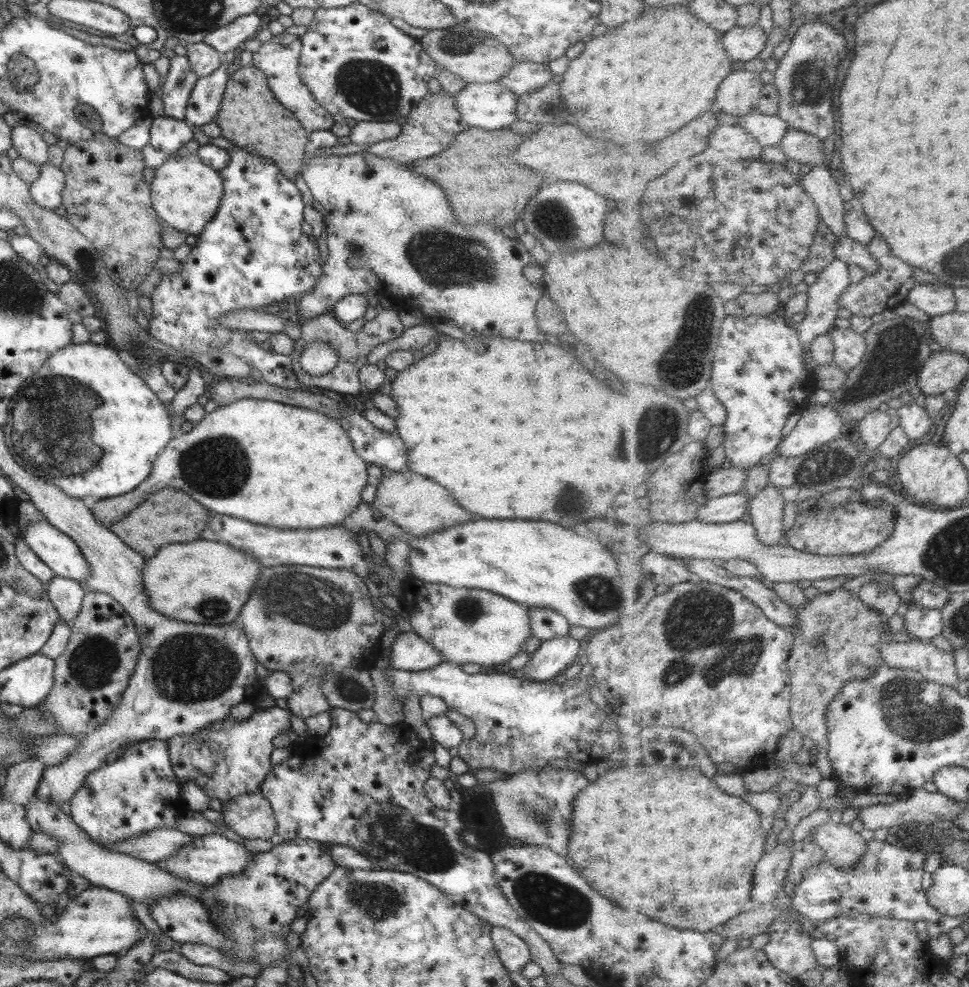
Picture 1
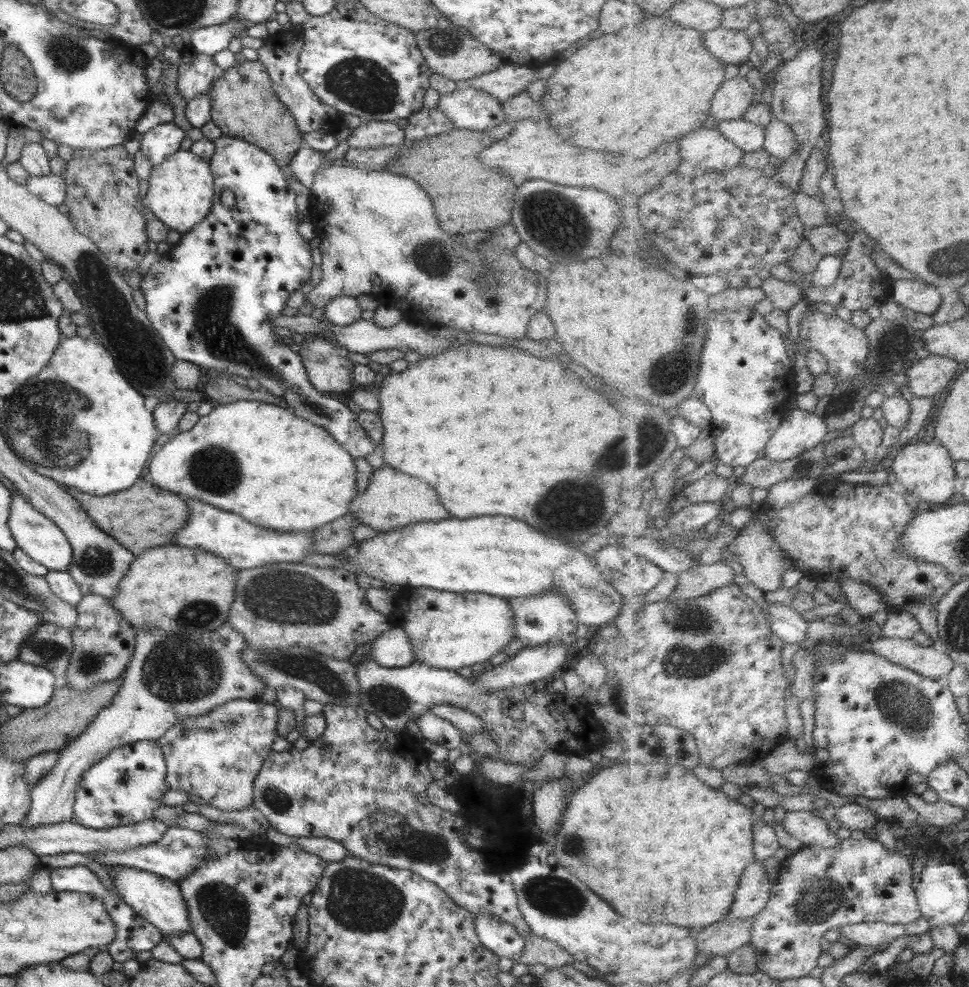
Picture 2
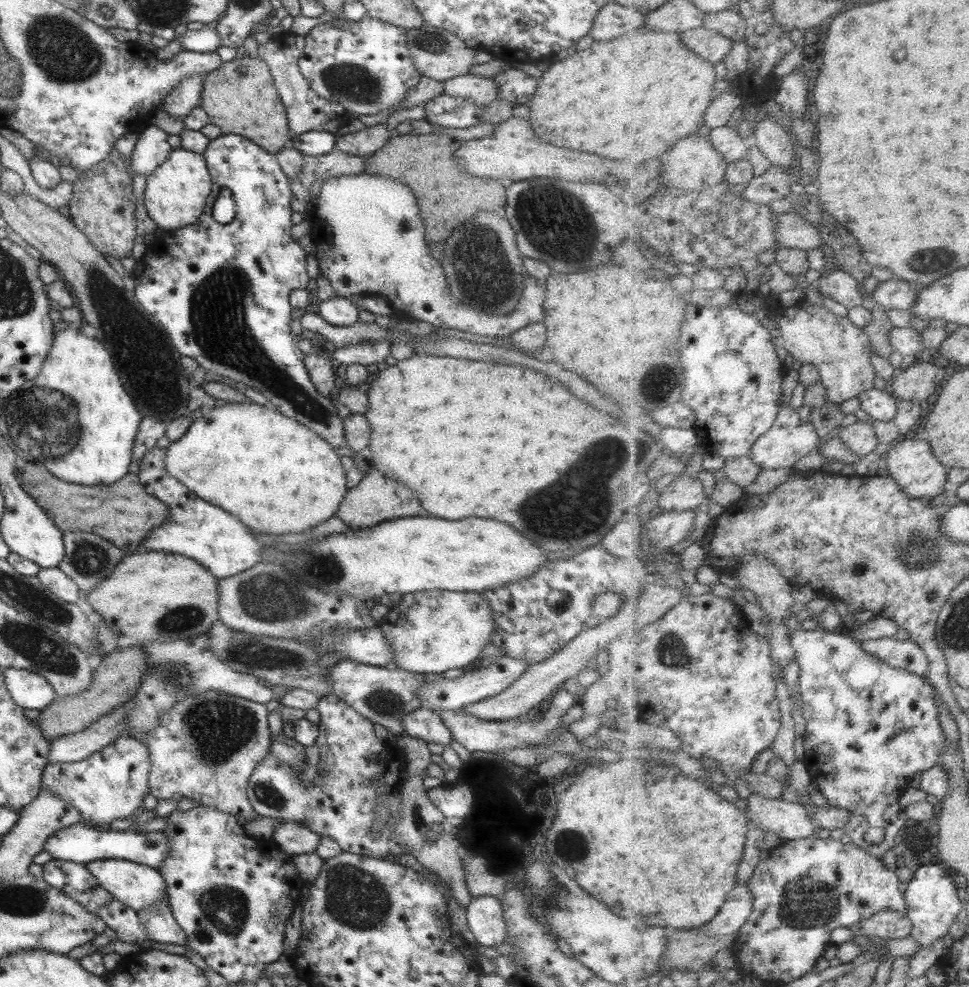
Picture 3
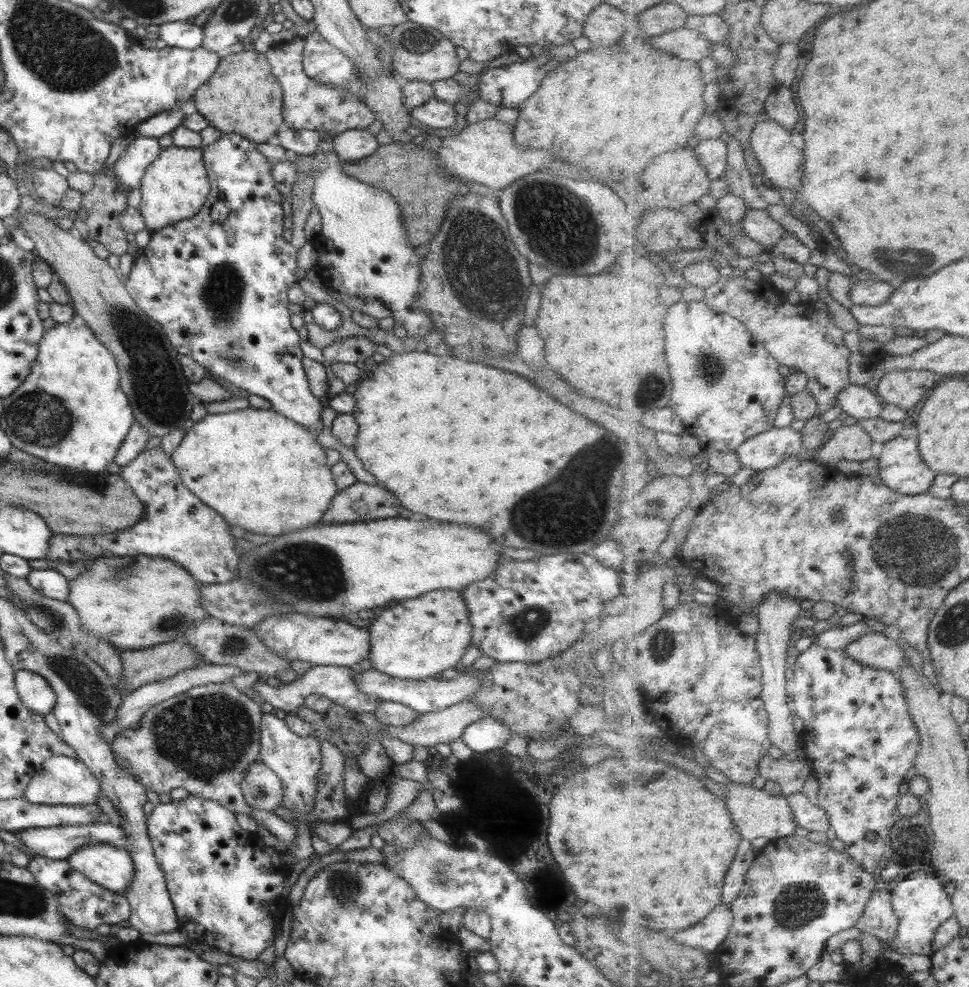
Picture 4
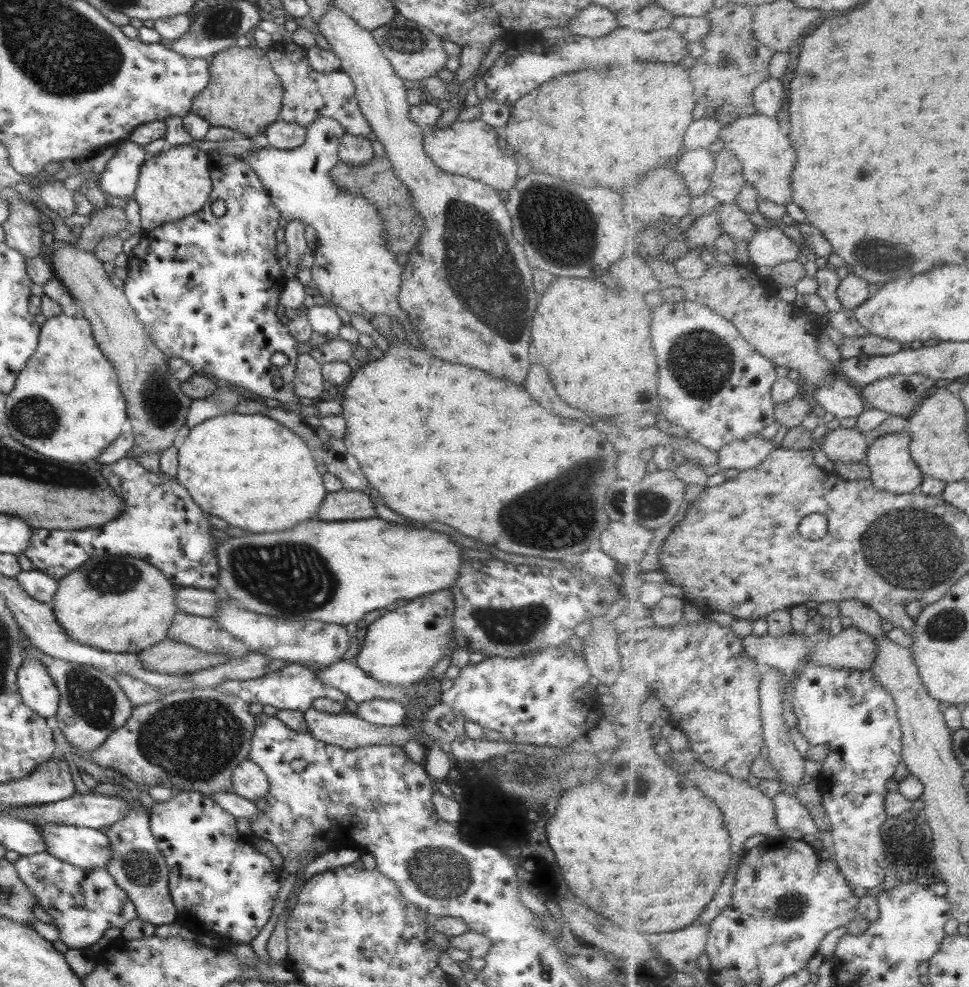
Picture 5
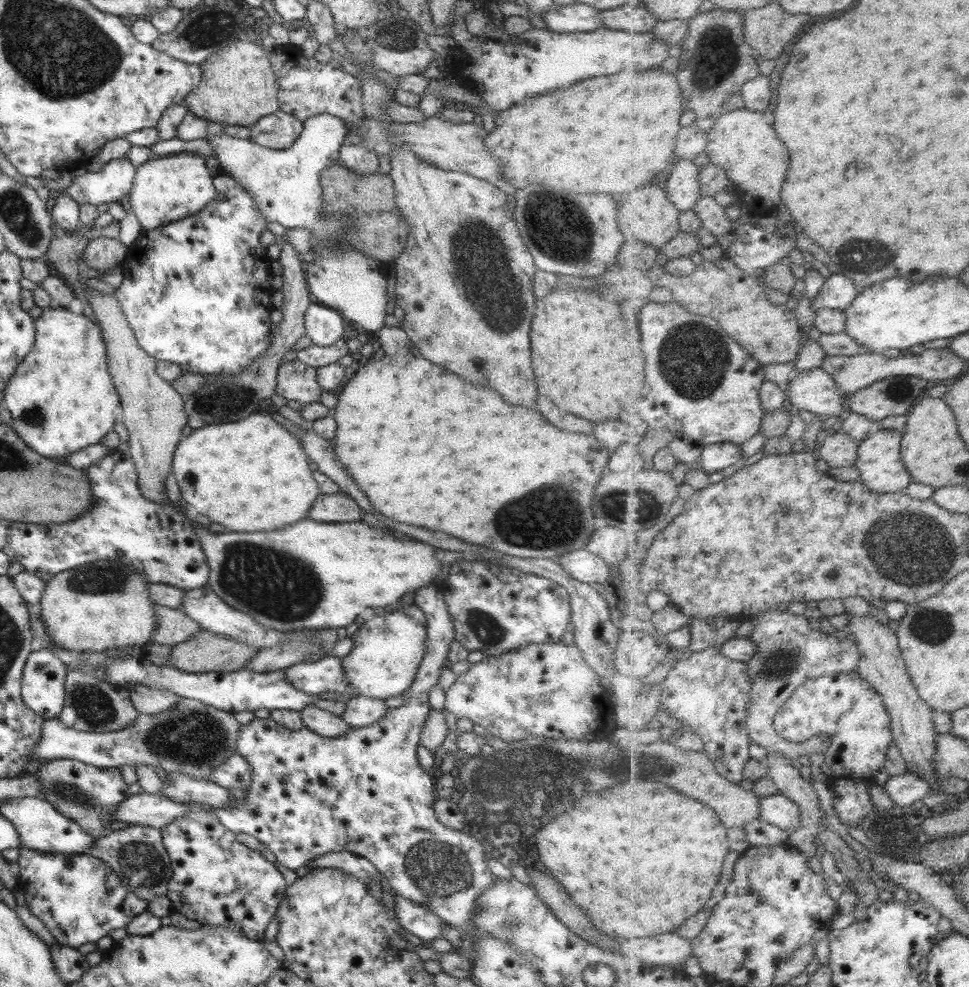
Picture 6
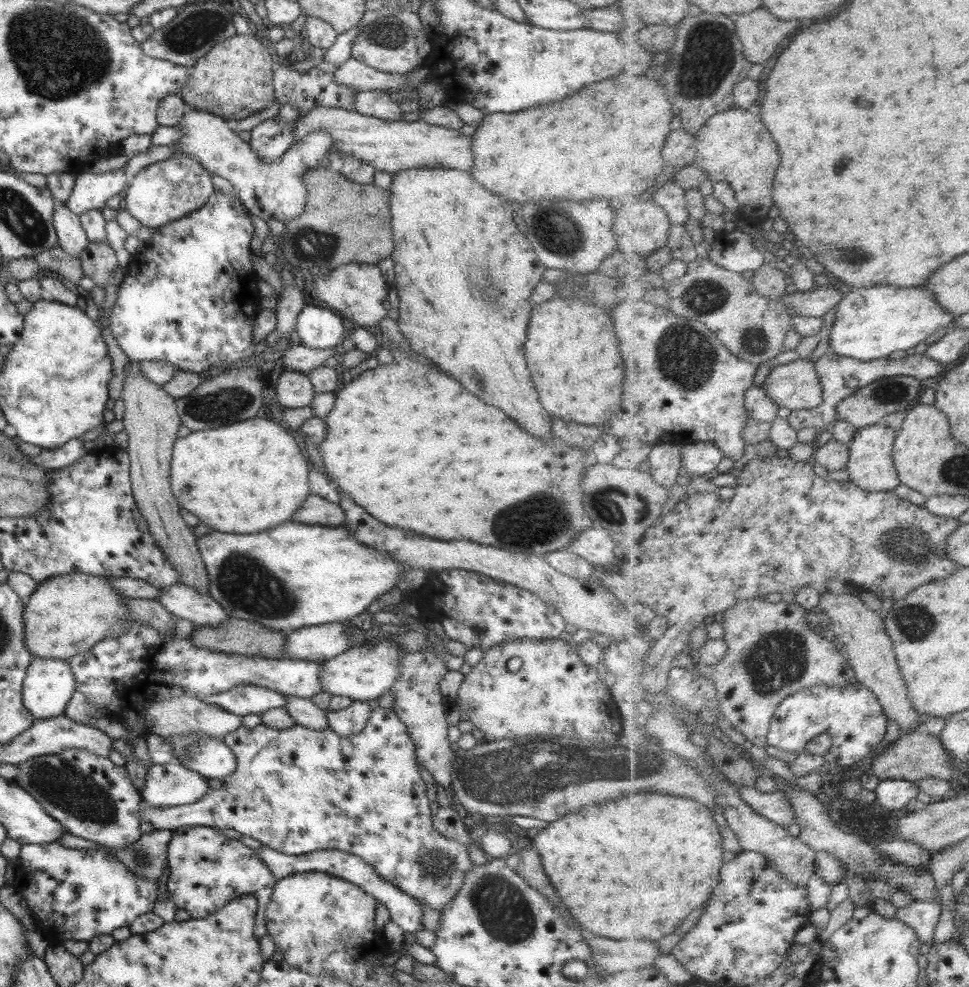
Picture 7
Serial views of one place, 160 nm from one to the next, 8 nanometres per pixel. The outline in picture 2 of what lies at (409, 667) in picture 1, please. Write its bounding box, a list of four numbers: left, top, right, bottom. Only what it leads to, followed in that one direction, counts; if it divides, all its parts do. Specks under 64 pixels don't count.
[367,628,414,668]

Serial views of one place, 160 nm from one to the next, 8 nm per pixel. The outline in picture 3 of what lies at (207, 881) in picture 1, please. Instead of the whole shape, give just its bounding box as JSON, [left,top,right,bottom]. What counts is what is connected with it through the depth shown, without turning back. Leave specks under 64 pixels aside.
[43,823,168,869]

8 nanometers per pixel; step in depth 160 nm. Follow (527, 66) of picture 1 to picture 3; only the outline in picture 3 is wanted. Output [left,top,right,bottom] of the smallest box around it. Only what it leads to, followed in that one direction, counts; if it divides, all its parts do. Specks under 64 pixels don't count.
[442,73,497,109]

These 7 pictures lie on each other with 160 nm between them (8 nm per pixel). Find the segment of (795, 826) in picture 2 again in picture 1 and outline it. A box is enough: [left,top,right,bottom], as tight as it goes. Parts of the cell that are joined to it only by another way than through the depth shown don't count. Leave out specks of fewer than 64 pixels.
[810,820,868,870]

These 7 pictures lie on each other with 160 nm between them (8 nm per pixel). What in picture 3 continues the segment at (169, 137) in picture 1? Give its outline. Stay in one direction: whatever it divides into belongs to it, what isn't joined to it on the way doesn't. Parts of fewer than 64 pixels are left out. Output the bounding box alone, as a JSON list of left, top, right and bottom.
[127,124,171,176]

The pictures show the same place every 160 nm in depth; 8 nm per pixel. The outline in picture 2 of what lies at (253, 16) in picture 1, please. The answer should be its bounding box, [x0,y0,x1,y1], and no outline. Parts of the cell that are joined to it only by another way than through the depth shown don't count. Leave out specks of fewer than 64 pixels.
[188,18,247,56]

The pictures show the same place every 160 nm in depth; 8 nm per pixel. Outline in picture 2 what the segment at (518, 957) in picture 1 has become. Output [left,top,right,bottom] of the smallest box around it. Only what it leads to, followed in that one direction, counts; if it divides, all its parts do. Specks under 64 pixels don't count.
[473,911,524,962]

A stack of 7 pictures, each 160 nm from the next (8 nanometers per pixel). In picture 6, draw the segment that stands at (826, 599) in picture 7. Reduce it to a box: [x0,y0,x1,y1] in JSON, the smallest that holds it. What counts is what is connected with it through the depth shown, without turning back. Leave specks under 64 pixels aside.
[816,599,947,794]

